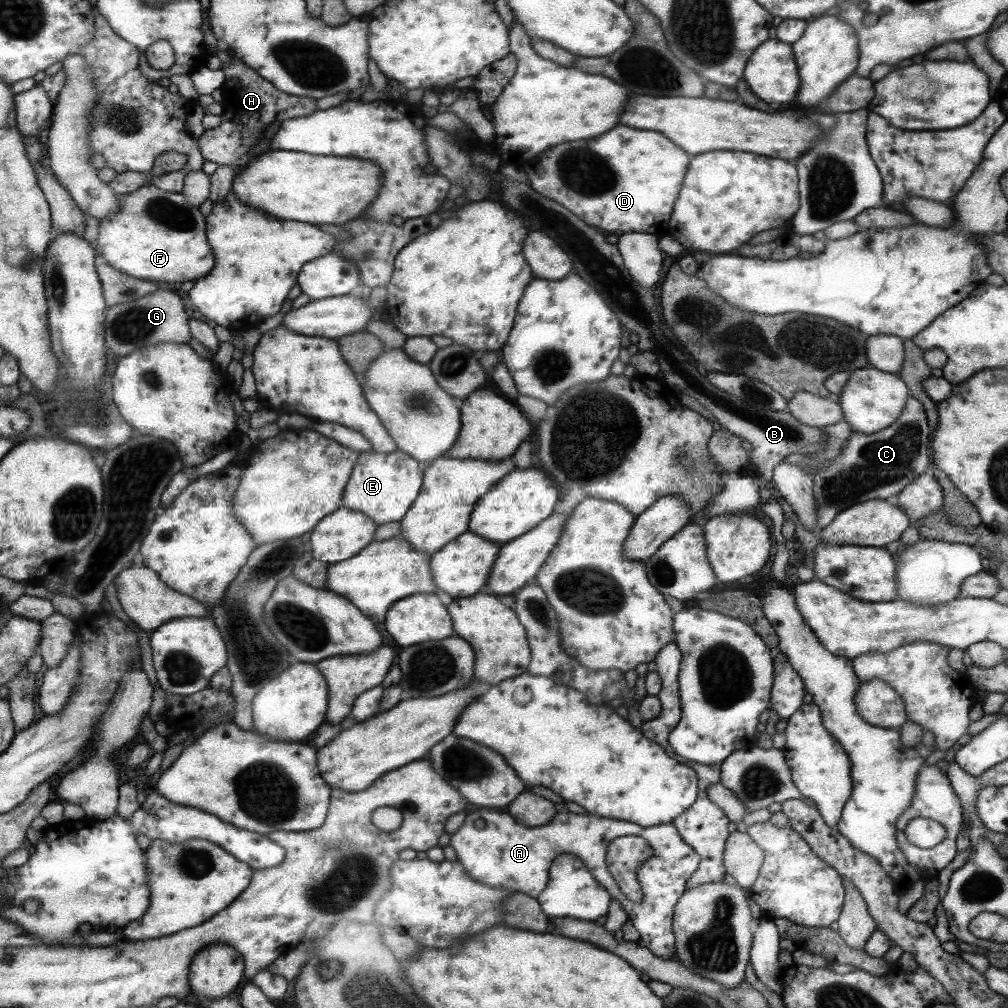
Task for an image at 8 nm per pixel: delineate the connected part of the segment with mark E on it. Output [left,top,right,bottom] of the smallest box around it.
[344,450,424,525]

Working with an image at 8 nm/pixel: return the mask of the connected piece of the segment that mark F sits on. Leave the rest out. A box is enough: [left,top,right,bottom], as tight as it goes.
[94,184,217,282]

